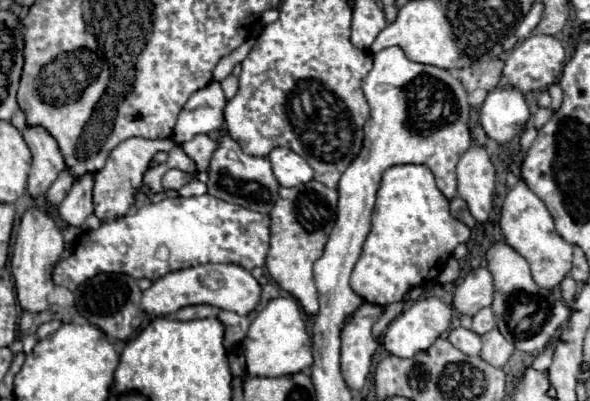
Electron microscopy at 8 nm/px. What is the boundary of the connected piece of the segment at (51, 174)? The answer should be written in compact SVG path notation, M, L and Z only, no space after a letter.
M35 126L35 128L25 128L23 138L33 154L33 164L29 170L29 182L27 182L27 194L31 198L37 198L49 190L49 186L57 180L59 172L65 168L63 156L59 152L59 146L55 138Z

